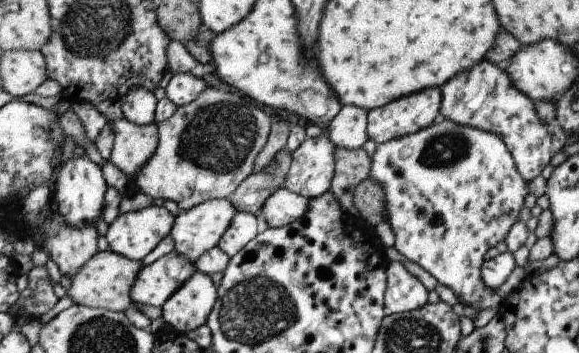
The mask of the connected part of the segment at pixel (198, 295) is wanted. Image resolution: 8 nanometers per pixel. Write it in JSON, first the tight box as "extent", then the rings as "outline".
{"extent":[161,270,216,334],"outline":[[[195,270],[193,275],[161,305],[161,318],[175,332],[186,334],[206,322],[215,303],[216,288],[208,275]]]}

